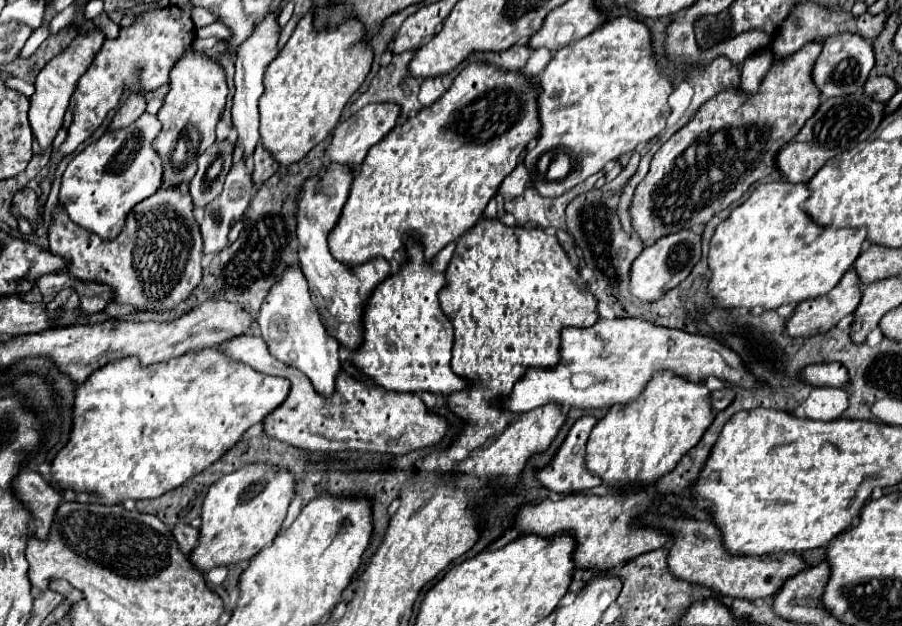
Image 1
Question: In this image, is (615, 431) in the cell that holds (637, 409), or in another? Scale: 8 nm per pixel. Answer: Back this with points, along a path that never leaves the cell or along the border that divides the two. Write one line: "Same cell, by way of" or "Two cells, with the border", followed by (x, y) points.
Same cell, by way of (628, 421)

